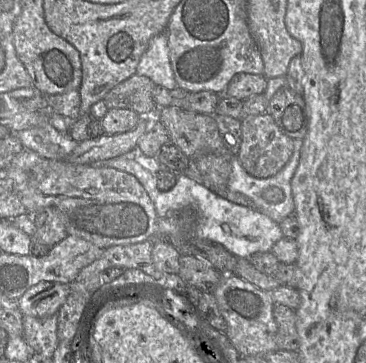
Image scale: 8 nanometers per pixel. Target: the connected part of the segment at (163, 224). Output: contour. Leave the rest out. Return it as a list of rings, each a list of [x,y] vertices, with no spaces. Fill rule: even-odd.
[[[137,154],[83,165],[106,166],[135,176],[155,206],[158,215],[158,234],[155,237],[158,239],[208,240],[222,245],[236,257],[249,258],[255,253],[270,252],[274,244],[284,237],[280,225],[267,215],[253,207],[232,203],[184,174],[178,174],[176,185],[171,190],[161,191],[157,187],[156,170],[151,161]]]

